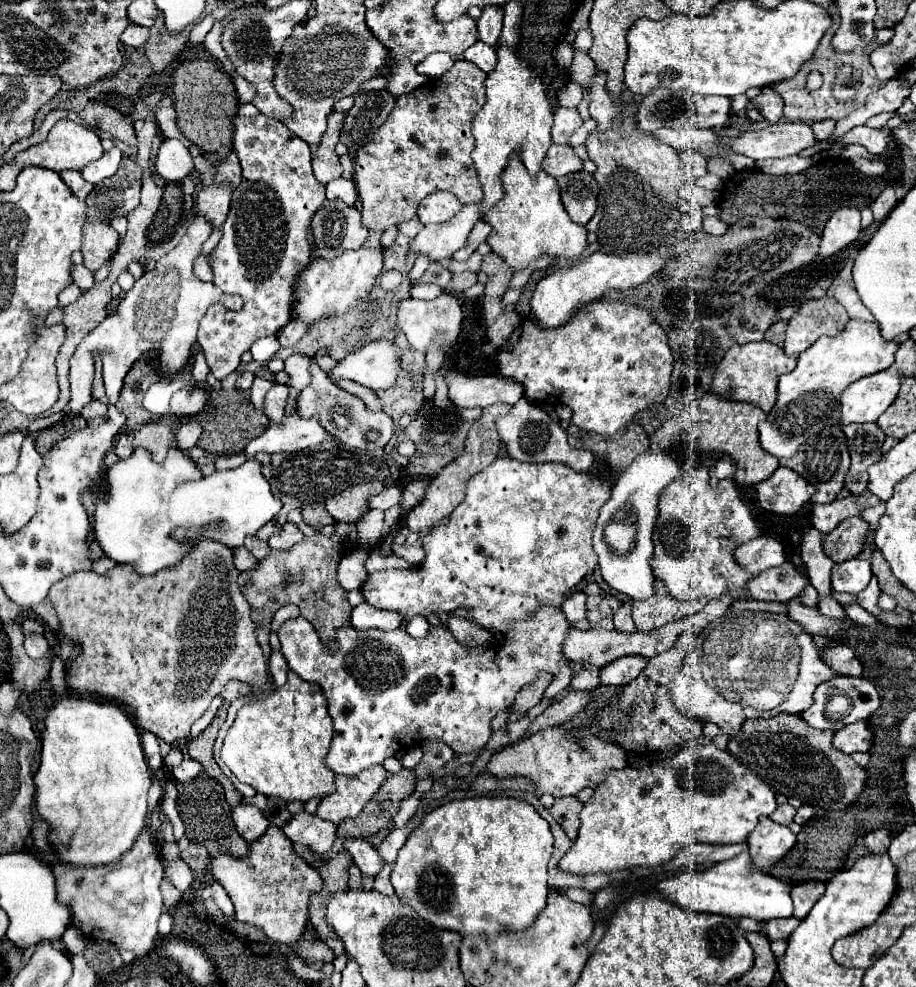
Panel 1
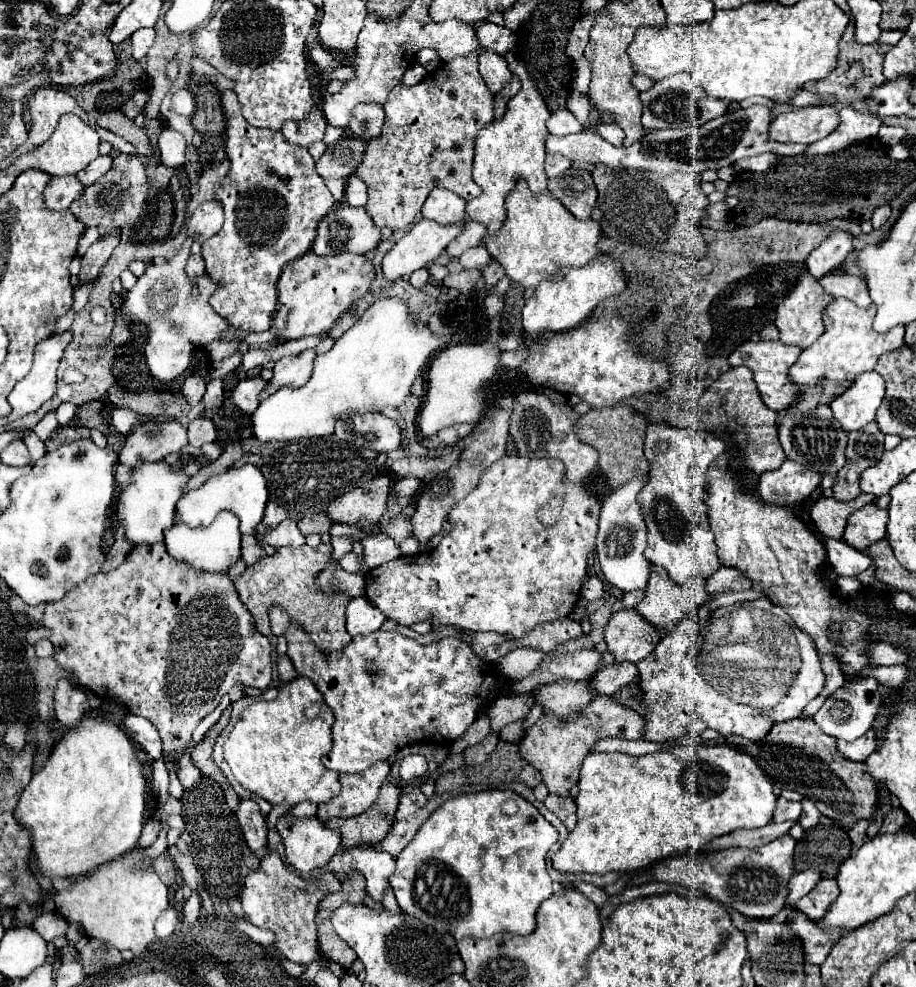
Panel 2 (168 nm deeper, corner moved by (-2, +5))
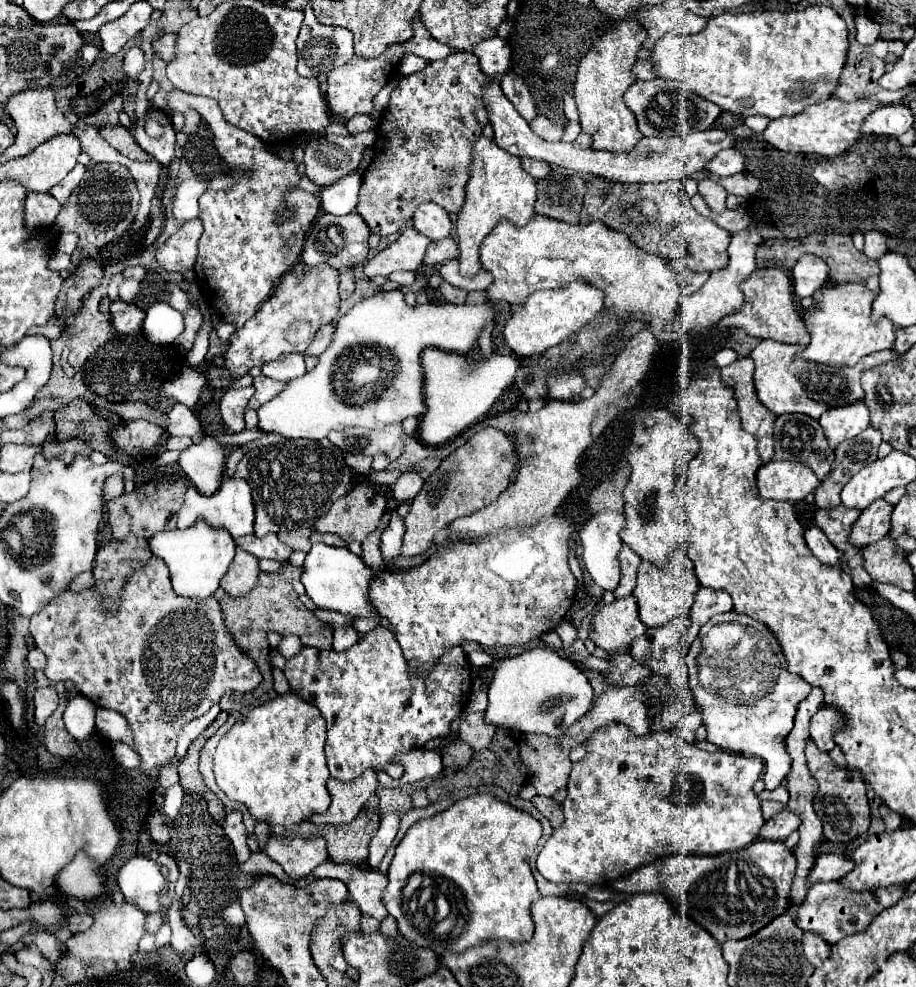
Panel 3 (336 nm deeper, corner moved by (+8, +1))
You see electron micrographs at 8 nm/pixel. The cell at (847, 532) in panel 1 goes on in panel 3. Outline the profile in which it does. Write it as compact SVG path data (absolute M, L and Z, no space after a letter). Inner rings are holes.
M884 498L876 500L868 510L864 510L852 528L850 542L858 548L864 548L880 538L884 538L890 532L890 514L894 510L894 504L886 502Z

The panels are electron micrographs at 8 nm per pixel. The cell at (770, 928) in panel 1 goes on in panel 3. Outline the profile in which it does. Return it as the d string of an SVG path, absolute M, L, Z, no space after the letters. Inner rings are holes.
M806 932L802 938L802 948L804 948L804 956L808 958L808 962L812 966L820 966L830 956L832 946L824 938Z

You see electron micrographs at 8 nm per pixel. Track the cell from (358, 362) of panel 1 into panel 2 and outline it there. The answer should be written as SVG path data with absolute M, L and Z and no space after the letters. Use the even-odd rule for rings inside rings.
M380 298L376 300L364 316L332 346L330 352L316 356L314 360L314 372L312 378L302 388L282 388L274 394L270 394L266 400L260 402L256 412L252 414L252 430L258 440L280 440L280 442L292 442L300 438L312 438L312 436L328 436L334 432L334 420L344 410L358 410L358 412L378 412L380 406L394 406L398 408L404 398L408 396L418 370L422 364L426 364L428 356L442 344L440 338L436 338L428 326L422 326L418 320L410 320L408 306L400 302L398 298Z

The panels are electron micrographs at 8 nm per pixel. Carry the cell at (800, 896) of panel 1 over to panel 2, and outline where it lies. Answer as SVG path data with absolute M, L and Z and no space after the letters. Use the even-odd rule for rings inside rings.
M822 878L806 896L802 896L796 902L796 908L800 912L804 912L810 920L818 920L822 914L826 914L826 906L830 906L830 902L838 896L838 884L836 880L828 880Z

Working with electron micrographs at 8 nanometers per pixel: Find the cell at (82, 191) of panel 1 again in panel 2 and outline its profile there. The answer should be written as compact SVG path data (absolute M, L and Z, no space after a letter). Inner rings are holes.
M76 174L52 178L44 190L44 202L48 210L68 210L68 206L84 194L84 186Z

